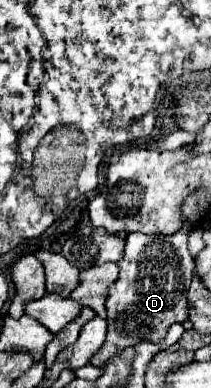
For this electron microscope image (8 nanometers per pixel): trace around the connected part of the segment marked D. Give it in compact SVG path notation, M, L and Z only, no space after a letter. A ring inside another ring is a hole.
M184 224L184 228L174 236L144 236L138 232L126 236L124 254L118 262L120 276L116 284L108 288L108 334L102 348L96 352L96 356L92 356L92 366L102 366L104 362L108 362L108 358L128 346L138 344L140 340L156 344L166 336L168 328L174 322L188 320L186 292L194 272L194 258L188 250L190 230L192 226Z

